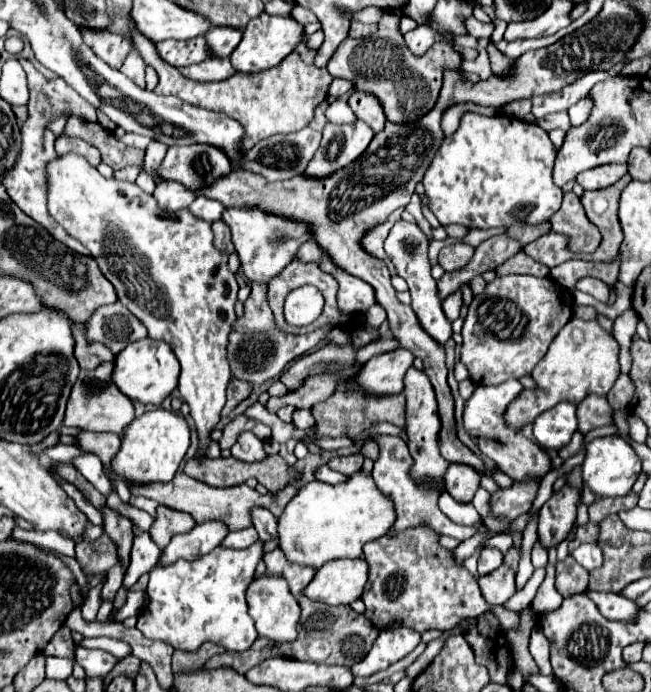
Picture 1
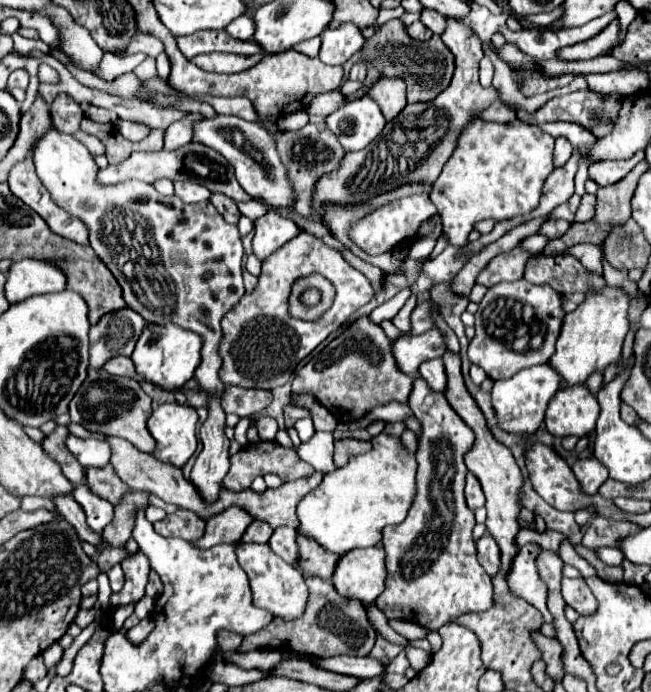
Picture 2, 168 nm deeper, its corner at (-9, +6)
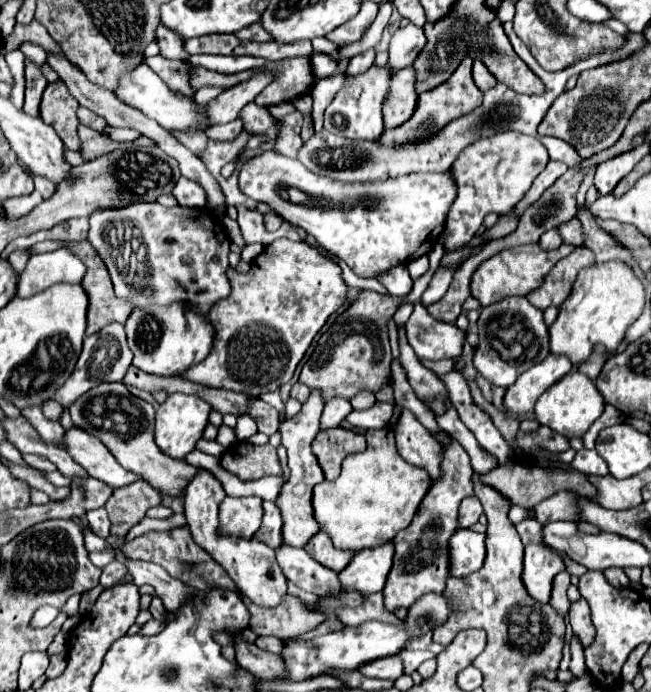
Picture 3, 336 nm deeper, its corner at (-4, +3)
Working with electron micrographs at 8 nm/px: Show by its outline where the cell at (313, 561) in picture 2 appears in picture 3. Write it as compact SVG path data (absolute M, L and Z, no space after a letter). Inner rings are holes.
M317 532L307 544L305 544L305 550L309 552L311 558L315 558L321 566L329 568L329 570L335 570L335 572L341 572L349 560L353 558L353 552L349 550L337 550L329 536L325 532Z

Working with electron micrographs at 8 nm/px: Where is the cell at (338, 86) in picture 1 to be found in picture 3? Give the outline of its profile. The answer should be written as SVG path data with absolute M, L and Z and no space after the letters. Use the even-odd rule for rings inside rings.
M373 48L367 50L367 52L363 52L363 54L353 56L353 58L349 60L347 74L349 74L349 76L357 76L357 74L361 74L363 70L367 70L367 68L373 66L373 60L375 60L375 52L373 52Z

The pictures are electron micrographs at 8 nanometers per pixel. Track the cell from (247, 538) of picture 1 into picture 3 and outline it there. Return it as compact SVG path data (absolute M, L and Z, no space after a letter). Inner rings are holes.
M263 500L263 520L261 520L261 528L255 532L255 536L259 542L265 542L271 548L277 548L283 544L281 540L281 514L277 512L275 502Z

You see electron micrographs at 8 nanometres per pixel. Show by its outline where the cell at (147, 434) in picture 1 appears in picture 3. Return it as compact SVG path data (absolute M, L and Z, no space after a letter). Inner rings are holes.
M169 394L169 398L159 406L157 418L155 418L155 442L161 448L161 452L171 458L185 458L195 448L195 442L201 438L209 422L207 420L209 412L211 412L211 406L197 396Z

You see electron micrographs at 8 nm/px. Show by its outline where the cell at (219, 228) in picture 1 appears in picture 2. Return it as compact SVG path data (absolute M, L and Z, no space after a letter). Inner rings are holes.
M212 193L210 195L210 201L220 211L220 215L226 219L226 223L230 223L230 225L236 225L238 223L240 211L238 211L238 205L230 197L226 197L222 193Z

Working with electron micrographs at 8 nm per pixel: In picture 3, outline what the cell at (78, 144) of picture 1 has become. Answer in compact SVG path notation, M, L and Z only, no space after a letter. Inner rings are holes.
M53 82L45 88L41 100L41 118L45 124L53 126L59 138L65 142L67 150L81 150L81 140L77 136L79 120L75 116L79 102L69 94L63 82Z

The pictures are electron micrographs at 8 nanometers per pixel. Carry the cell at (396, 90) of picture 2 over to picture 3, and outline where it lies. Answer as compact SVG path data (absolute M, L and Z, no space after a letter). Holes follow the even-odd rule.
M403 68L391 76L389 94L387 100L383 102L385 128L401 126L401 122L411 118L413 106L417 104L417 94L413 84L415 84L413 68Z

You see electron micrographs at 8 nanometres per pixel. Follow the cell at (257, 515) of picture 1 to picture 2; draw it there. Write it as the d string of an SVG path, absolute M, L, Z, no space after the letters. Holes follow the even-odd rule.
M278 527L274 531L274 535L270 537L268 545L286 563L296 567L296 563L298 563L298 543L296 543L296 531L294 529L290 529L290 527Z

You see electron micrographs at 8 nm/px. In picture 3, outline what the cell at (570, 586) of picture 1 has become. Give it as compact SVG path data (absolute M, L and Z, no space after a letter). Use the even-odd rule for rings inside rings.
M579 598L577 602L571 602L569 606L569 622L573 626L573 632L581 638L583 648L589 646L589 642L593 640L593 624L591 624L591 610L589 604L585 602L585 598Z

